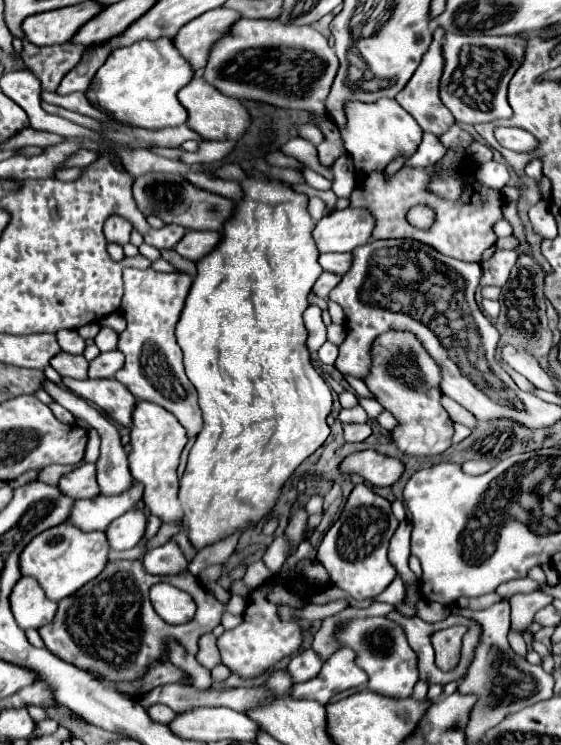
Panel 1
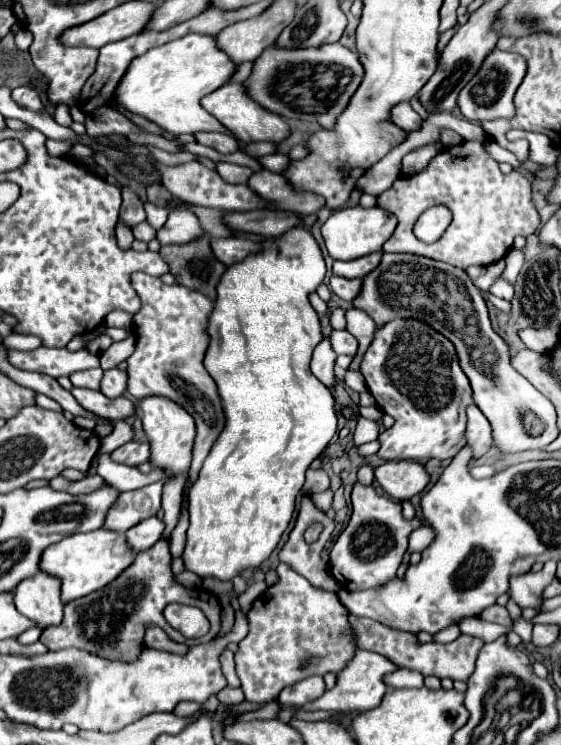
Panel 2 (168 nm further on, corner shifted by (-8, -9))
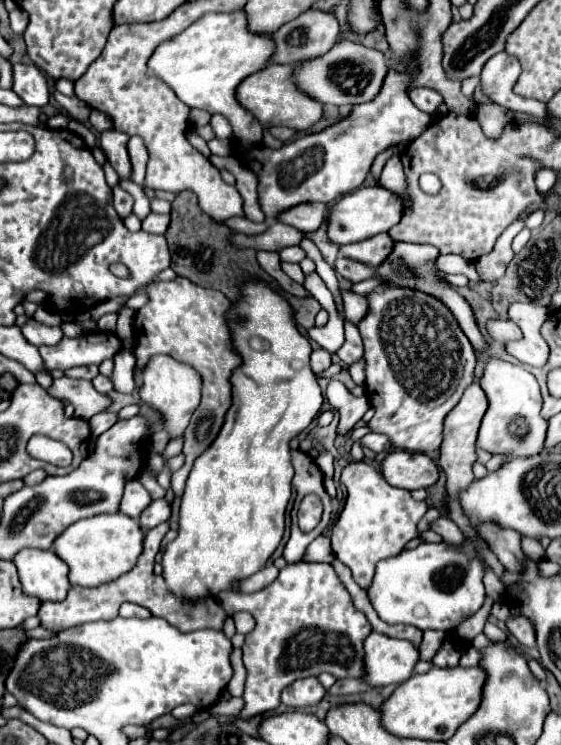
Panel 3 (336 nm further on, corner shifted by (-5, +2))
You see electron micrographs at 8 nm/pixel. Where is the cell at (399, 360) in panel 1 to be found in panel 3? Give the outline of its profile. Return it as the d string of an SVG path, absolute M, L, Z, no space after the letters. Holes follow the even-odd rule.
M385 288L383 292L371 292L367 296L369 312L359 324L359 332L365 344L367 358L367 396L375 408L375 416L369 420L373 432L385 434L393 448L407 452L431 452L439 450L443 436L443 422L461 400L467 386L475 382L475 352L467 336L461 332L453 314L437 298L409 288Z

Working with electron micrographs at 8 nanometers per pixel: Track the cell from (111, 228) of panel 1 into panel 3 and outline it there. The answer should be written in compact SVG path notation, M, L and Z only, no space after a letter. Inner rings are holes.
M107 130L99 138L109 164L119 174L119 180L131 180L131 160L127 154L127 140L129 140L129 136L125 136L117 130Z

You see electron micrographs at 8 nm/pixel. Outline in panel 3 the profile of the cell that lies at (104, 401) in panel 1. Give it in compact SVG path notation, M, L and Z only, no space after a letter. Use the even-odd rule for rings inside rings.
M67 376L53 380L49 394L59 400L69 400L75 406L75 416L83 418L83 420L89 420L97 412L109 410L109 406L113 404L113 400L107 394L97 392L91 382L73 380Z

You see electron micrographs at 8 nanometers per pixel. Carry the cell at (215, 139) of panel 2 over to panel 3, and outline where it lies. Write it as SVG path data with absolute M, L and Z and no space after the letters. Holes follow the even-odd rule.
M213 116L211 118L211 128L213 128L213 132L215 132L215 136L217 138L231 138L233 134L231 134L231 126L229 126L229 122L223 118L223 116Z

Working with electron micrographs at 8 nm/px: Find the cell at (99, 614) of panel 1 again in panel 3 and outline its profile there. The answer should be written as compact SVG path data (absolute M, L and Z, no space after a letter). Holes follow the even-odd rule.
M163 522L145 532L145 548L143 548L137 564L125 576L119 576L117 580L101 584L97 588L73 586L63 602L43 602L39 608L39 614L37 614L41 620L41 626L51 632L61 632L65 628L81 626L85 622L113 620L113 618L117 618L117 612L123 602L133 602L133 604L139 604L139 606L151 610L153 616L165 618L171 626L175 626L181 632L191 632L191 630L201 630L201 628L223 628L227 614L221 610L221 606L215 602L215 598L203 596L199 600L187 600L187 598L183 600L181 596L167 590L163 576L153 574L155 554L159 552L159 544L161 544L163 536L167 534L167 530L169 530L169 524Z

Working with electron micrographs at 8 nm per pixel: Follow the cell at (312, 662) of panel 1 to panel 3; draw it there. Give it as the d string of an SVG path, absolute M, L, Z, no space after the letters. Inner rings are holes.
M309 676L309 678L301 678L289 684L289 688L285 688L281 696L281 702L293 708L299 708L299 706L317 704L321 702L323 696L325 696L325 688L321 686L321 682L315 676Z

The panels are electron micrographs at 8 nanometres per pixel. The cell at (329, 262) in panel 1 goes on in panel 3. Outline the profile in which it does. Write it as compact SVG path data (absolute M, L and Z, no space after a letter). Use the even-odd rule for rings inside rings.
M377 234L369 240L341 246L339 254L345 256L345 258L351 258L351 260L361 260L363 264L369 264L369 266L377 268L387 258L393 244L395 242L389 238L389 234Z

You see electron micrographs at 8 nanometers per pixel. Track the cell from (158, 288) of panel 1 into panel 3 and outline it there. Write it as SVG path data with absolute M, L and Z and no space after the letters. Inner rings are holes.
M177 276L175 280L169 280L169 282L153 280L147 286L147 296L149 296L149 302L135 314L135 330L133 330L135 358L137 358L135 368L143 370L147 366L147 360L151 360L153 356L169 354L173 356L173 360L181 364L189 364L193 370L197 370L203 382L201 404L193 412L193 418L183 436L185 438L185 444L183 444L185 464L171 476L173 494L175 498L179 498L183 494L183 486L185 486L185 480L191 472L195 458L203 454L205 448L209 448L219 428L223 426L223 416L231 406L229 376L241 360L235 352L231 352L231 336L229 336L229 328L225 322L225 312L229 310L231 302L223 292L201 288L193 284L191 280Z

